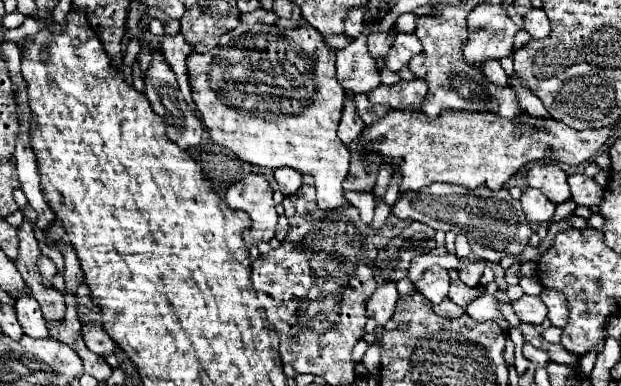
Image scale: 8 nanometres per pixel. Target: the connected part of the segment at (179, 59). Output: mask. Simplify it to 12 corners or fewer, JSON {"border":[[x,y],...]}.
{"border":[[182,34],[164,36],[162,54],[178,78],[186,102],[194,108],[186,74],[192,48]]}

